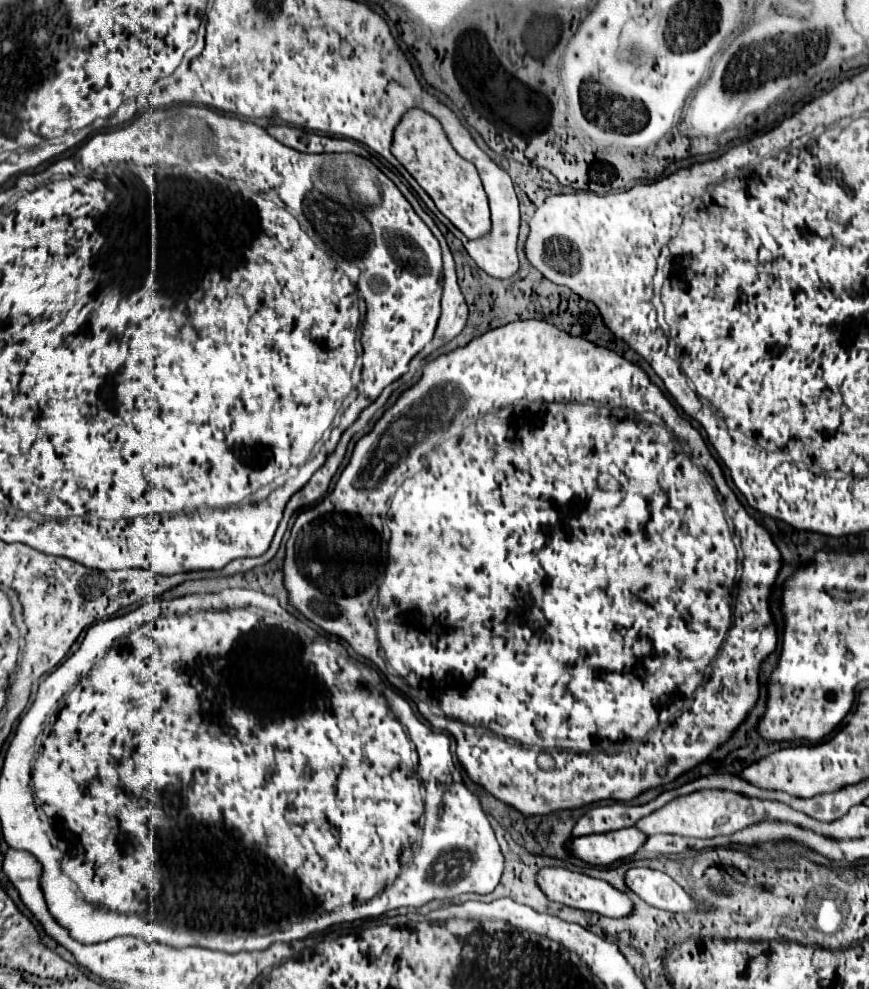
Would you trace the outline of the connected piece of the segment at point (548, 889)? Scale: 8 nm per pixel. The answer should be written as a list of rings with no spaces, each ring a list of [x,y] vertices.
[[[545,867],[537,875],[537,883],[541,885],[543,893],[551,901],[557,901],[561,905],[569,905],[569,907],[575,907],[581,911],[593,911],[593,913],[599,913],[605,917],[615,917],[615,919],[627,917],[629,913],[633,913],[633,901],[629,899],[629,895],[615,889],[613,885],[609,885],[607,881],[601,881],[601,879],[593,879],[593,877],[587,877],[581,873],[573,873],[569,869]]]

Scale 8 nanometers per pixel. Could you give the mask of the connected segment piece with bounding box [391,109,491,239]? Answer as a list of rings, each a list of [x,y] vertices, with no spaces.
[[[411,109],[405,113],[405,119],[395,127],[393,137],[393,155],[397,161],[415,177],[415,181],[427,191],[427,195],[435,201],[437,209],[469,239],[485,237],[491,231],[491,215],[487,205],[487,195],[483,191],[479,173],[473,163],[465,161],[455,153],[451,143],[447,141],[441,123],[421,111]]]

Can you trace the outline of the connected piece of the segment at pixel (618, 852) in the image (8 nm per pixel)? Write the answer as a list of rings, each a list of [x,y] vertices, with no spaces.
[[[629,827],[613,833],[575,837],[569,843],[569,851],[589,865],[605,867],[619,859],[631,857],[645,843],[645,839],[647,837],[639,829]]]

